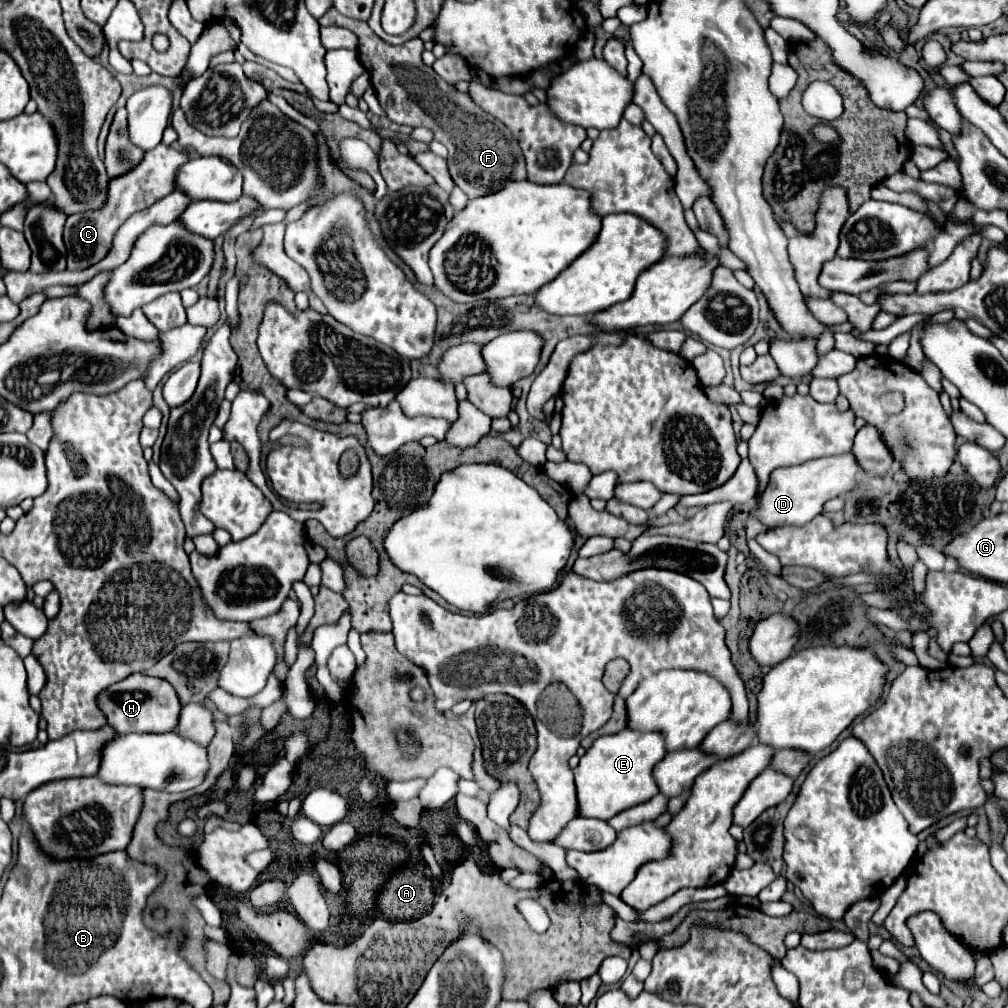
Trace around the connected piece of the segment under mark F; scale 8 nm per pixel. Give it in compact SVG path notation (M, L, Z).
M335 8L327 10L327 14L319 18L319 24L321 26L337 24L357 34L359 60L371 76L371 84L377 92L379 104L383 106L385 114L397 124L407 124L413 128L425 126L433 130L435 140L443 142L449 150L447 164L453 182L469 198L479 198L499 192L505 184L515 180L527 180L525 158L513 134L497 118L481 110L481 106L475 106L475 102L471 102L471 96L467 92L455 90L455 86L443 82L443 78L439 78L439 74L435 74L431 66L423 64L421 38L413 38L401 46L391 46L383 42L377 34L371 34L367 22L351 20L339 14Z

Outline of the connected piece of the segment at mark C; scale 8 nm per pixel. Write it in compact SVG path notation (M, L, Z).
M159 144L153 150L145 152L143 162L139 162L135 170L121 174L119 178L111 178L107 186L107 202L103 204L103 210L87 210L83 214L71 214L67 218L63 232L63 240L67 246L67 268L77 270L99 262L109 252L113 234L131 214L151 206L153 202L175 190L175 172L187 160L189 160L187 152L177 152L171 146Z

